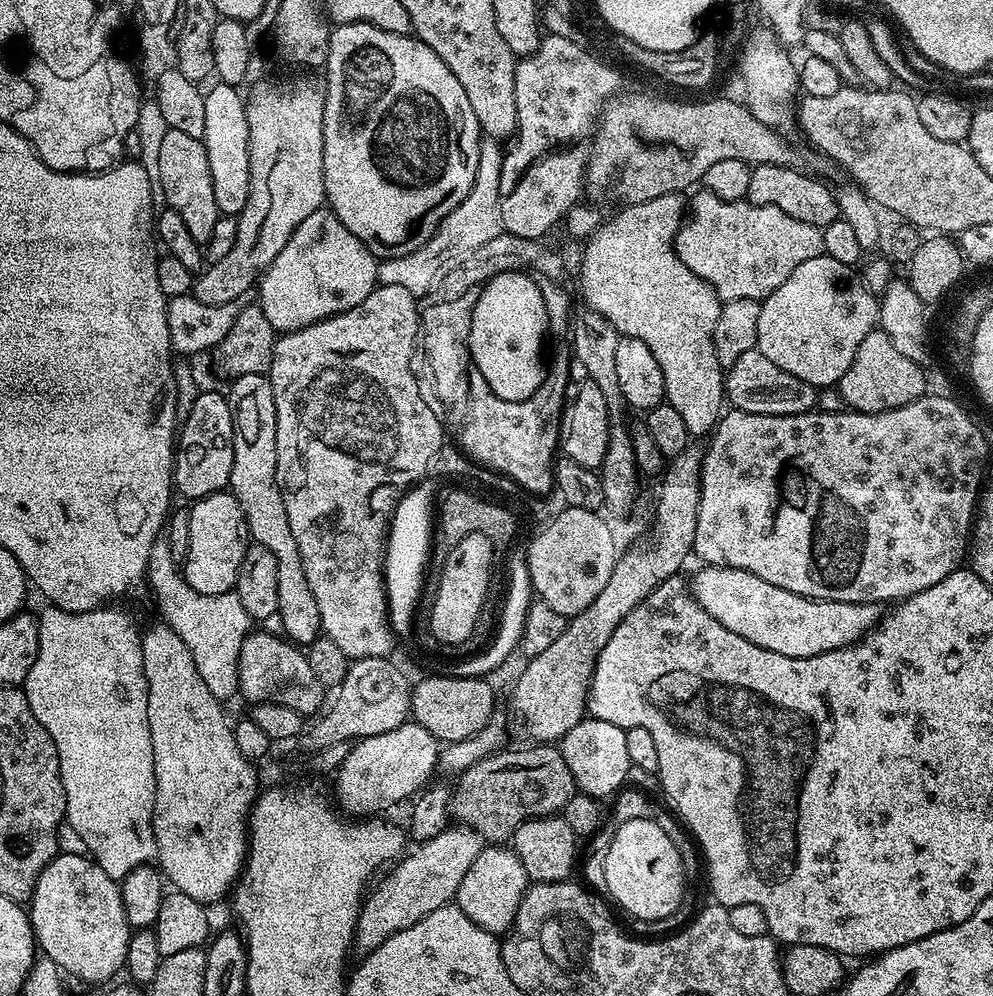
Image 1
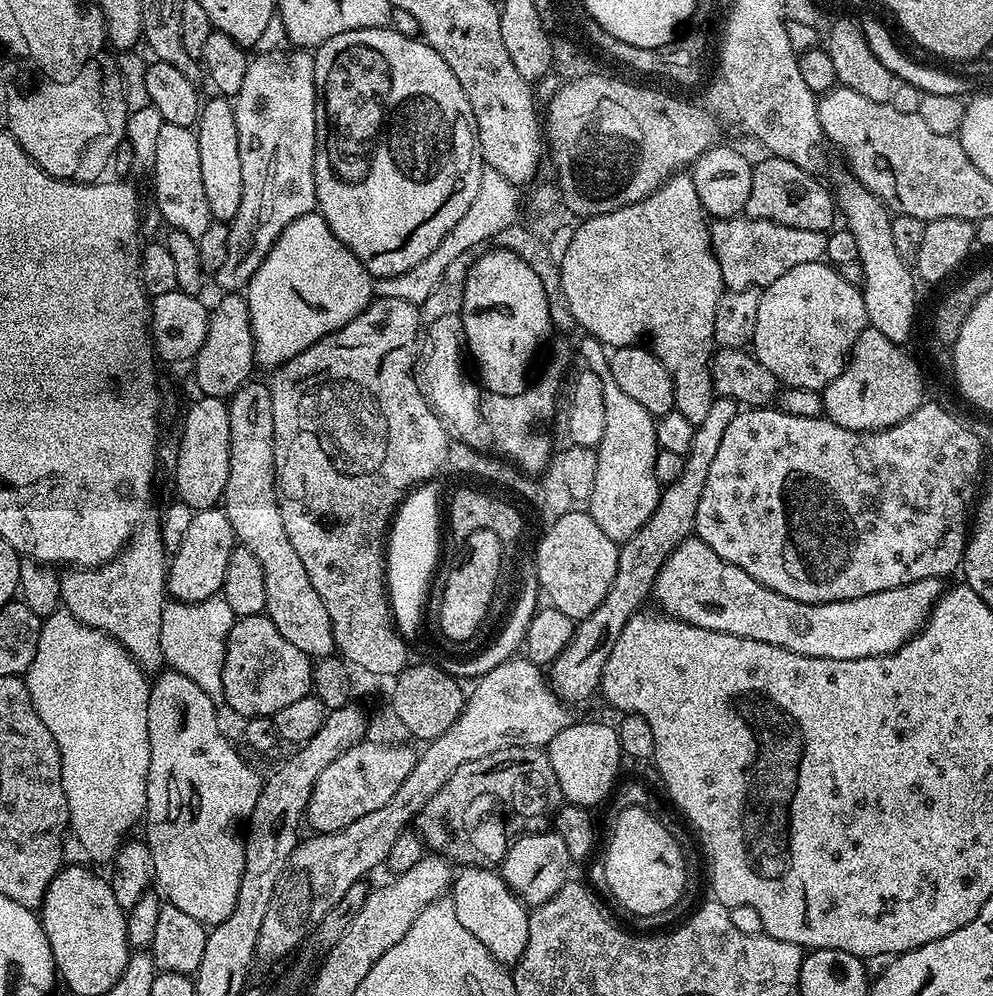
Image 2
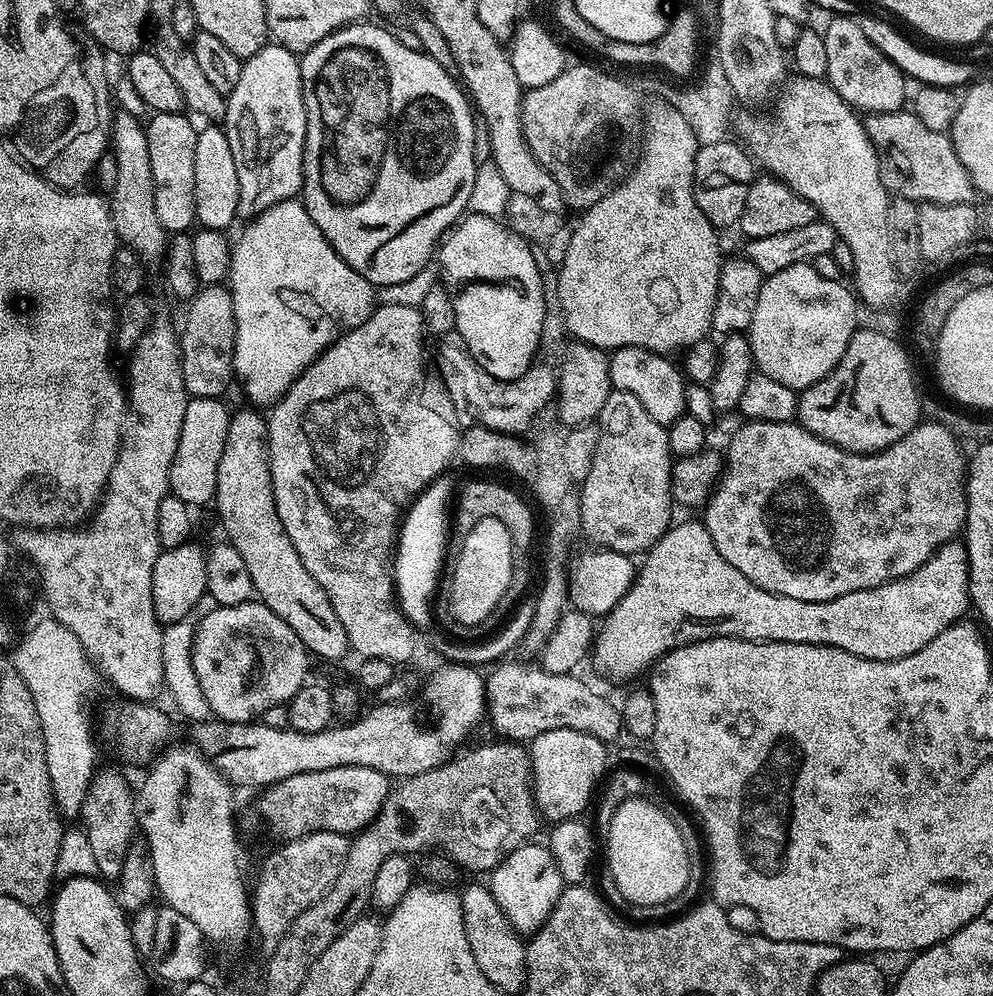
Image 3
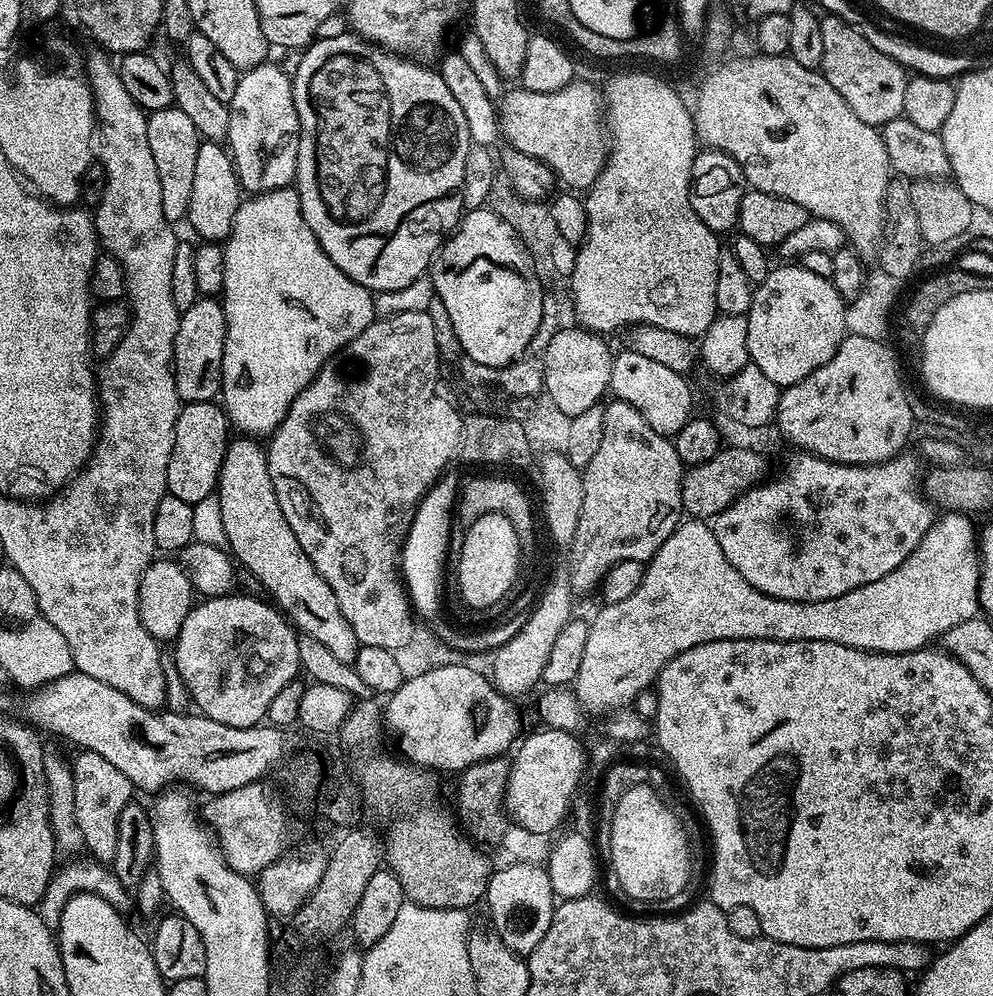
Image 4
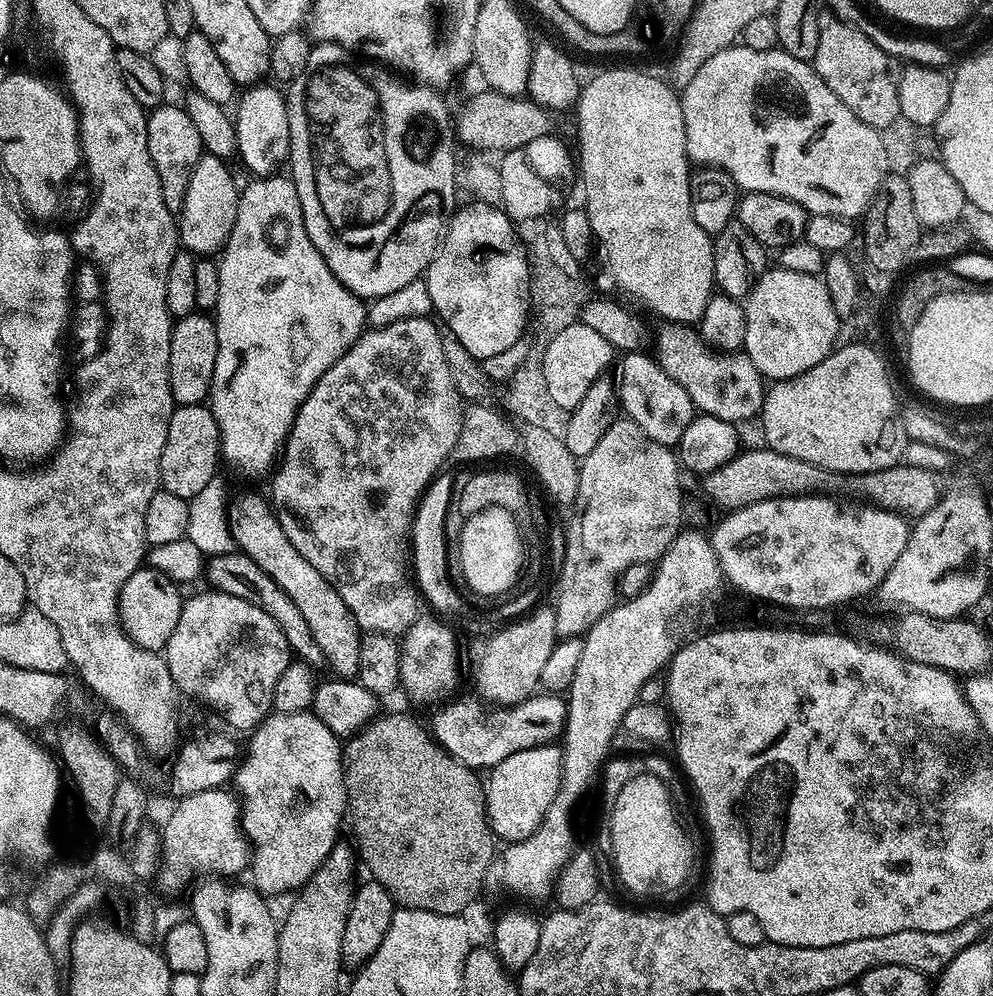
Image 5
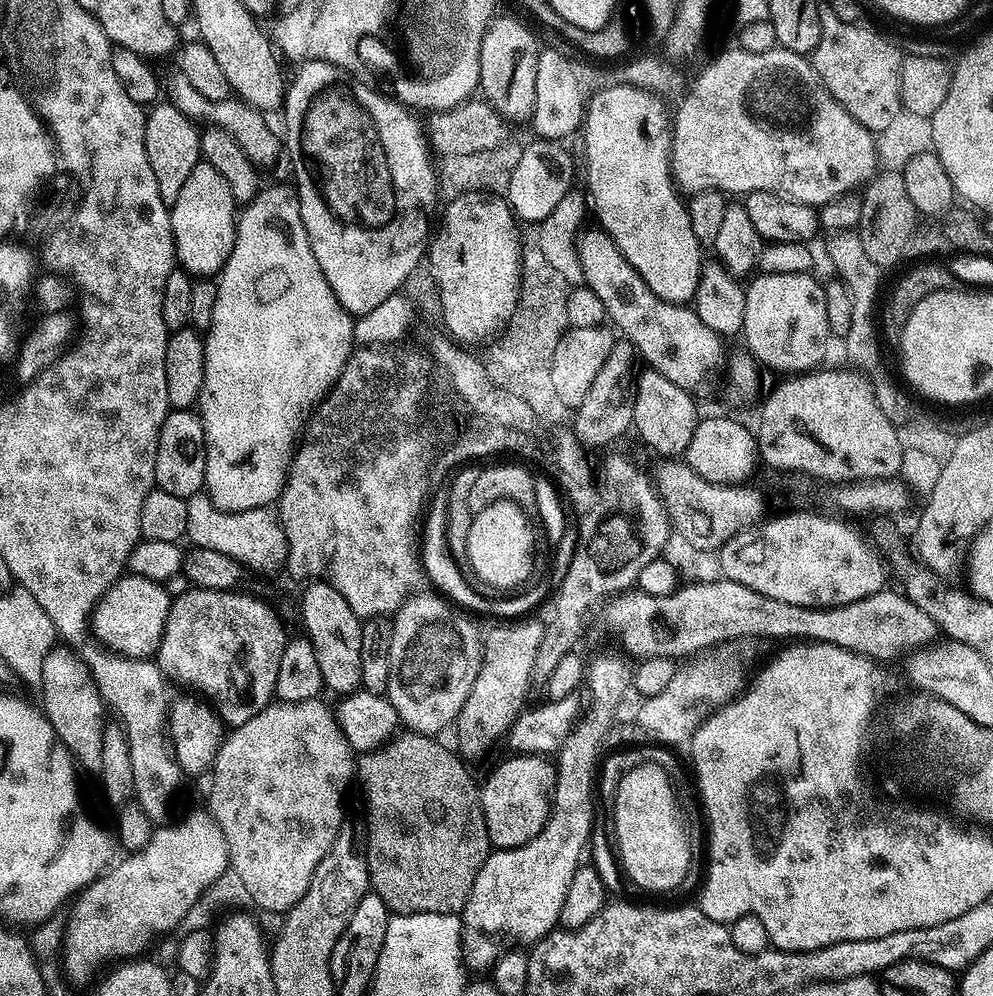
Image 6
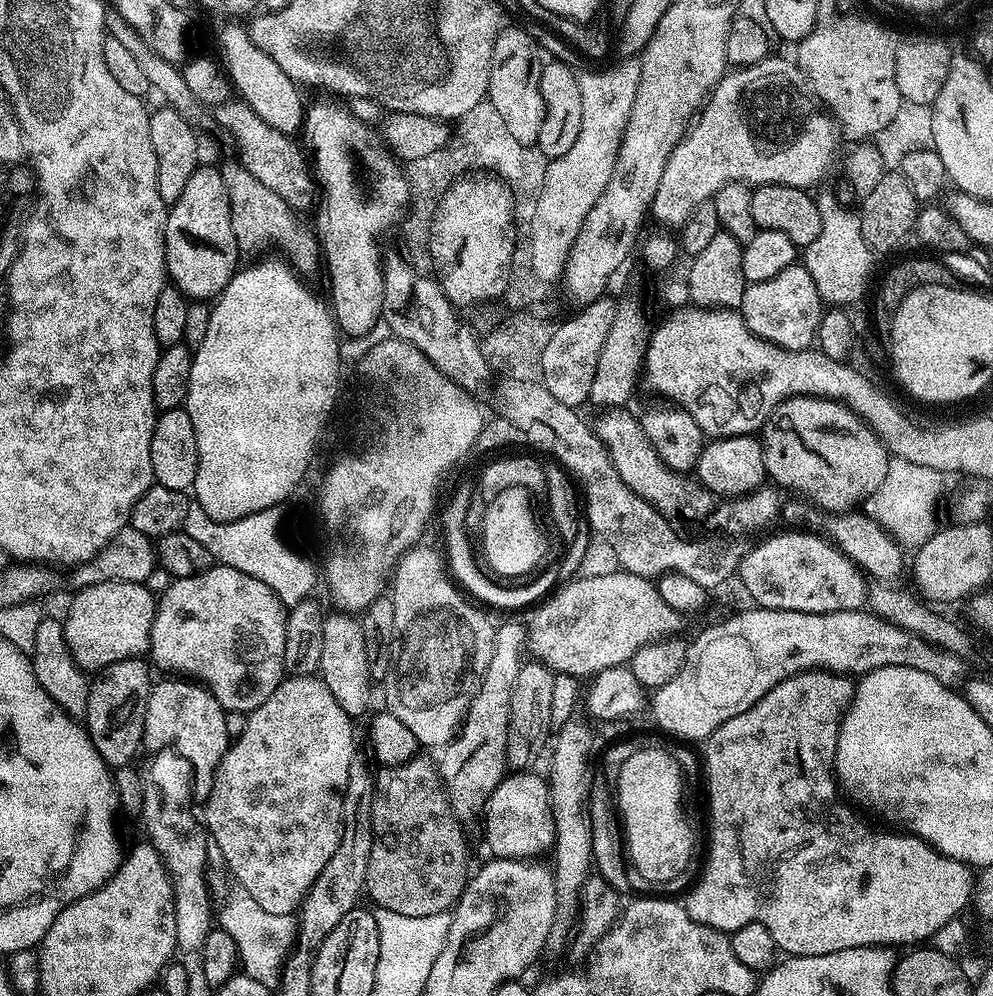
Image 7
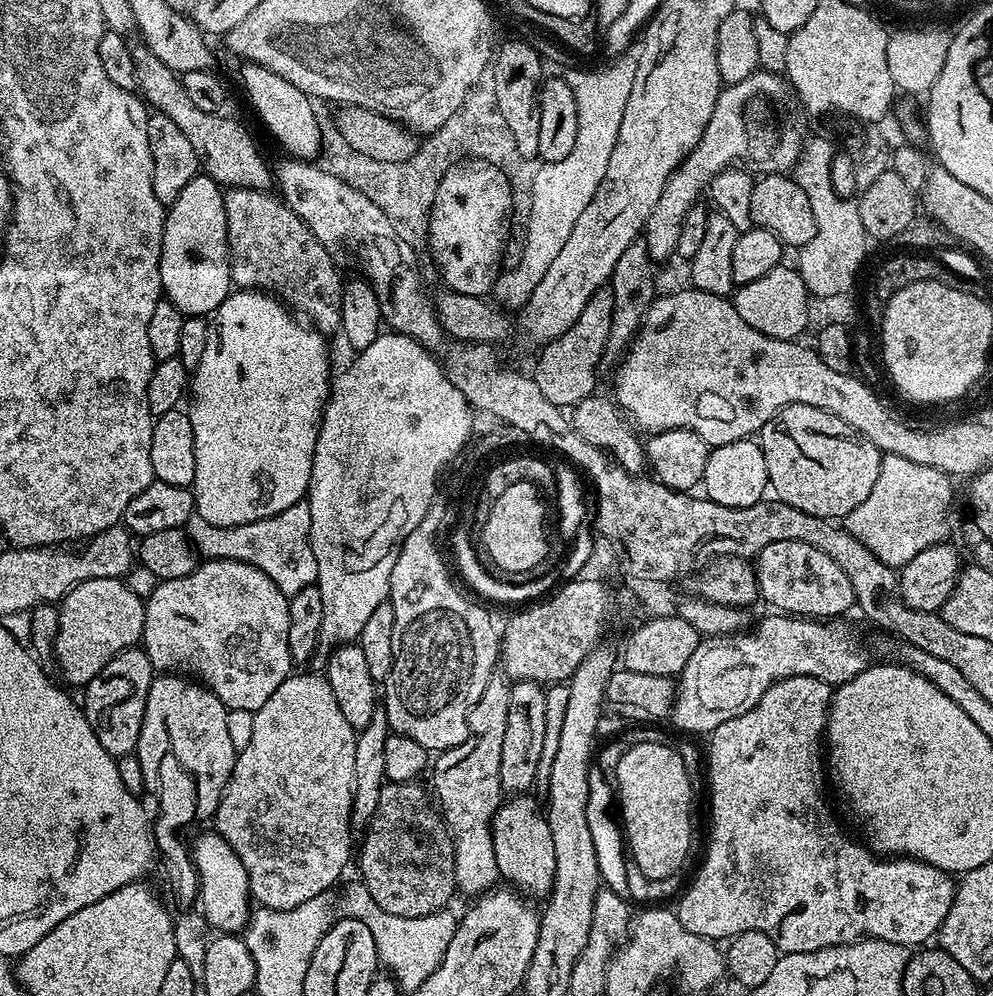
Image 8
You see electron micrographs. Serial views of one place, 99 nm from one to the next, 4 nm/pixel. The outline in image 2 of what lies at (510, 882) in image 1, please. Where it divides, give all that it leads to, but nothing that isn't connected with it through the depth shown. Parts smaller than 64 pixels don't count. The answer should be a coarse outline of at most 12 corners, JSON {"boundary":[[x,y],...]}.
{"boundary":[[491,867],[450,885],[458,922],[505,966],[526,950],[529,909]]}

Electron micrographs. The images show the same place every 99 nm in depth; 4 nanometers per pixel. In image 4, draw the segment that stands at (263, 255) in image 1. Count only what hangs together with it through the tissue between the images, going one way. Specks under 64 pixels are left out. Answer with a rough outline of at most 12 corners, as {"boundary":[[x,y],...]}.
{"boundary":[[247,69],[226,147],[248,194],[296,179],[292,76]]}

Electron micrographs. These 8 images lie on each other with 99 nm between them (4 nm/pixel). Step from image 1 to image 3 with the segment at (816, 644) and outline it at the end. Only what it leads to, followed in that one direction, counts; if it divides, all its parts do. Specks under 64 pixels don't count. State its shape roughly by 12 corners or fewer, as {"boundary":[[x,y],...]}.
{"boundary":[[673,523],[594,636],[628,680],[709,640],[897,660],[970,608],[968,556],[826,602],[754,586]]}

